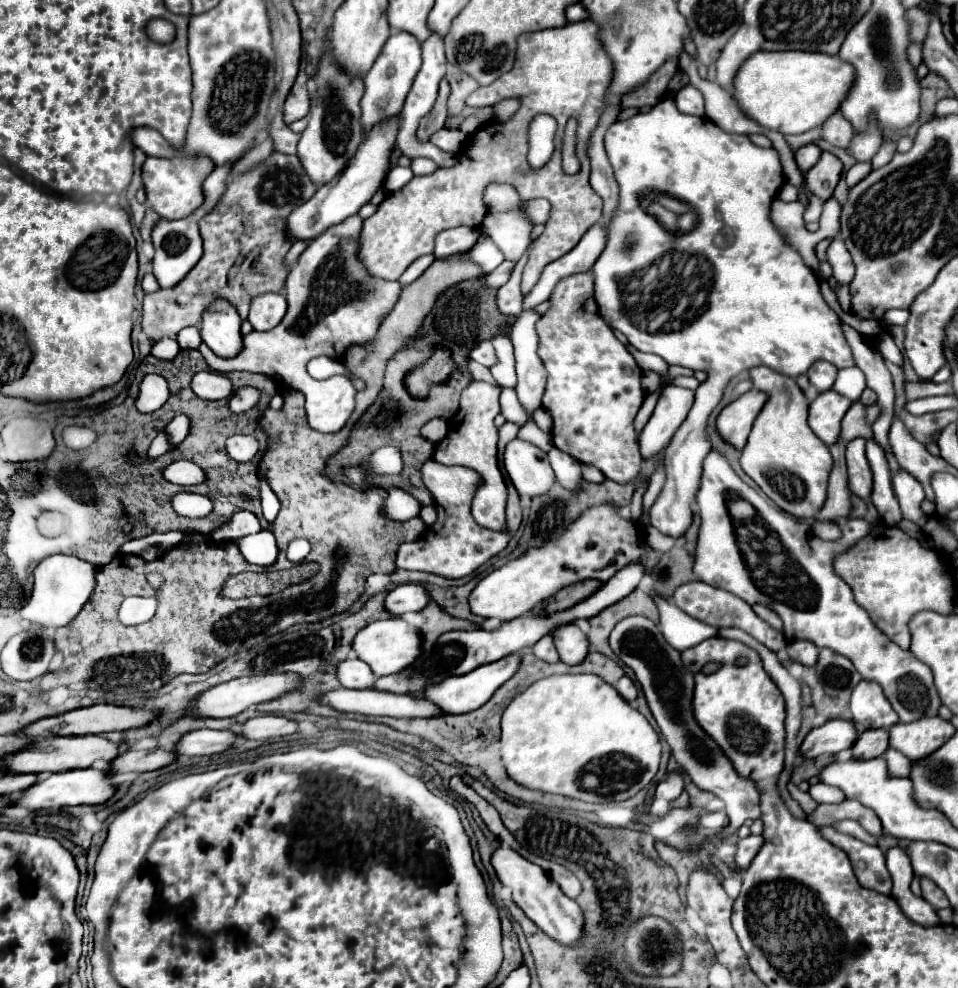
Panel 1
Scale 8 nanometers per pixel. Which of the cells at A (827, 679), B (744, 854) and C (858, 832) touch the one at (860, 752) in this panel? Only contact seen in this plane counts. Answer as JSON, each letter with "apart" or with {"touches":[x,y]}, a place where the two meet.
{"A":"apart","B":"apart","C":"apart"}

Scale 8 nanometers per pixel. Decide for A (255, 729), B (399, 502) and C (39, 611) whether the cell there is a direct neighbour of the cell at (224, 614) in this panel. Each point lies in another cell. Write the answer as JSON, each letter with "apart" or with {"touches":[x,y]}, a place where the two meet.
{"A":"apart","B":{"touches":[390,519]},"C":{"touches":[80,611]}}

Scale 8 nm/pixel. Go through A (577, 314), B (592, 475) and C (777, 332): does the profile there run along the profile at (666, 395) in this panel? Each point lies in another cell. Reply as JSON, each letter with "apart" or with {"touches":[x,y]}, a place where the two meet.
{"A":{"touches":[639,448]},"B":"apart","C":{"touches":[683,420]}}

